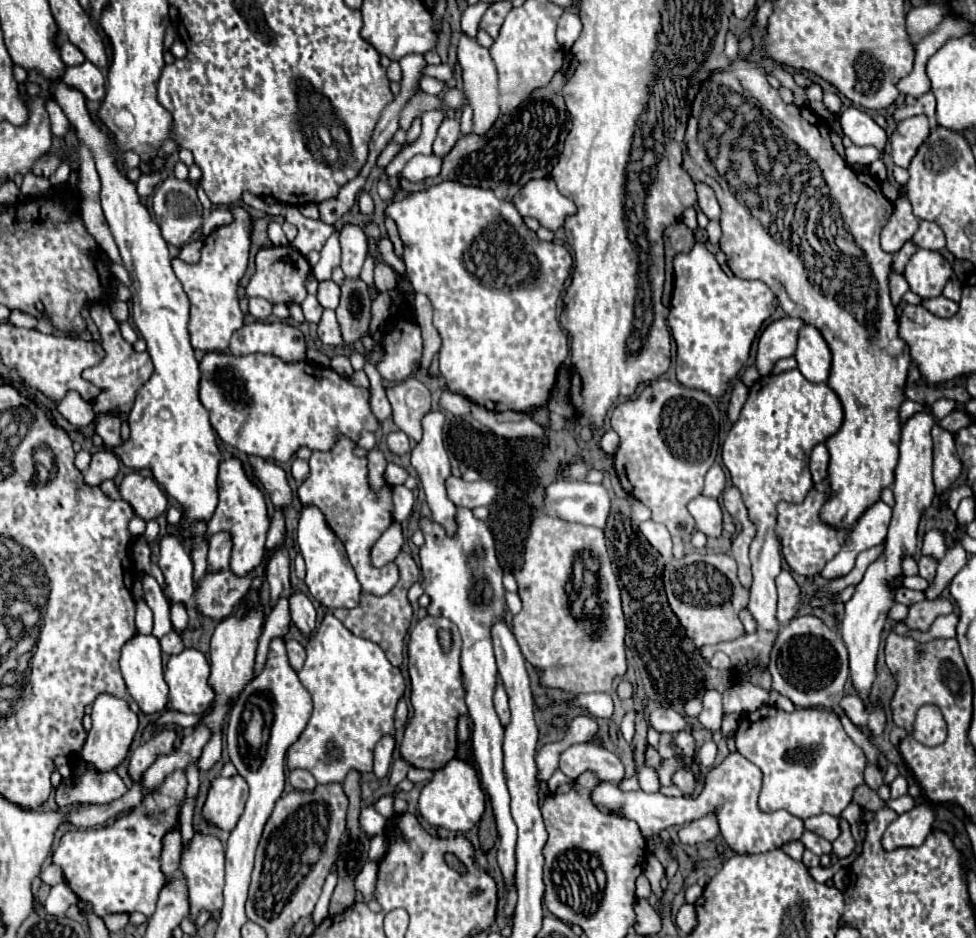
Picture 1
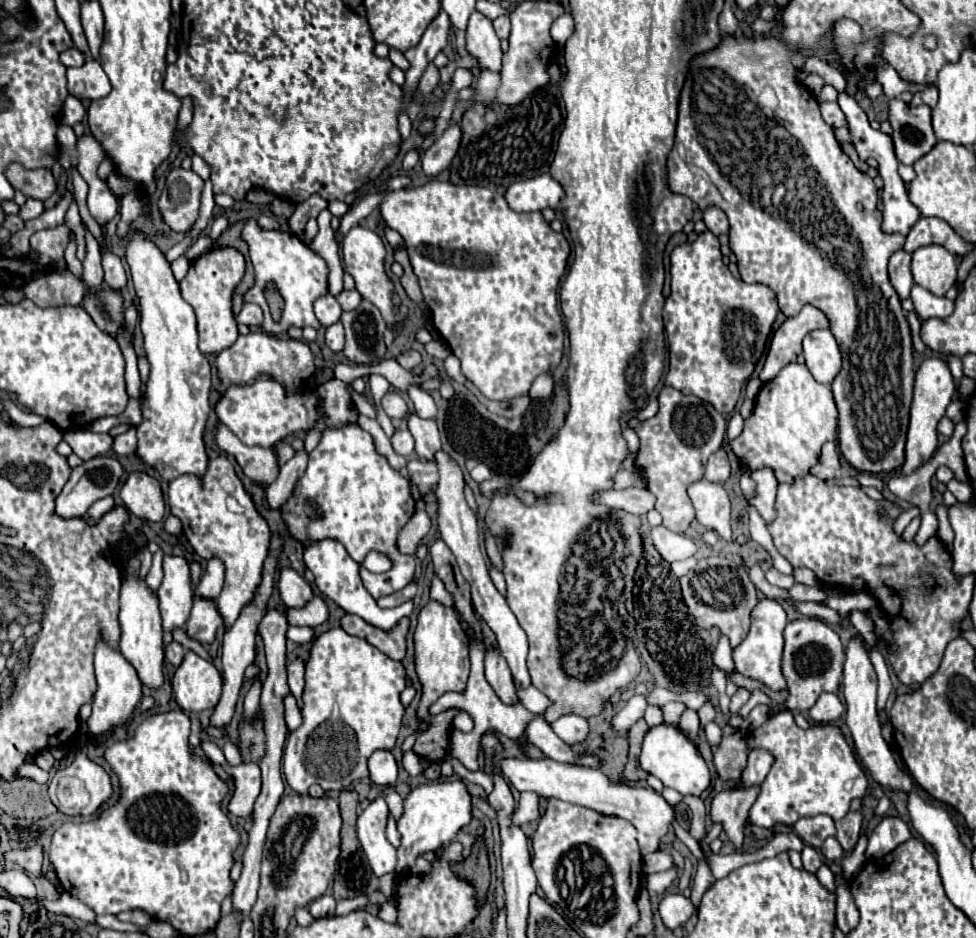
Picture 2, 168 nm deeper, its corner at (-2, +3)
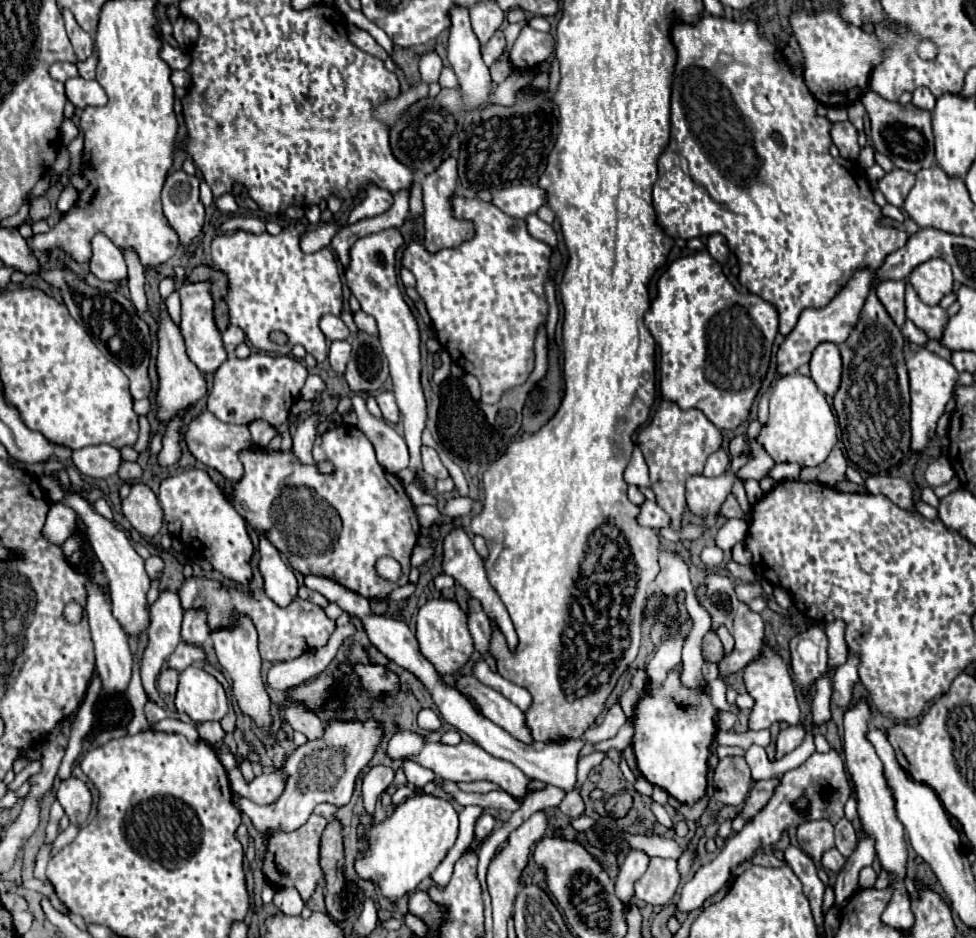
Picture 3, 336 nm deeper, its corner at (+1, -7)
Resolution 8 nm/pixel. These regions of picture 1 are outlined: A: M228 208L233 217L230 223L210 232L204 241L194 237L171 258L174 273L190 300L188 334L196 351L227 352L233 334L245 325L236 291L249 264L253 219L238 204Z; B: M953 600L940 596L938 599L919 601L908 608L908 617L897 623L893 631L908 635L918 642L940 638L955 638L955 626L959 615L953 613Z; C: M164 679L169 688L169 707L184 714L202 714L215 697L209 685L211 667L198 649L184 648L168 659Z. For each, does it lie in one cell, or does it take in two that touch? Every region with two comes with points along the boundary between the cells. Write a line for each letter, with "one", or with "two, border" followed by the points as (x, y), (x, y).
A: two, border (203, 241), (198, 260), (193, 263), (185, 262), (175, 254)
B: two, border (952, 612), (940, 615), (924, 631), (910, 629), (905, 624), (900, 623)
C: one

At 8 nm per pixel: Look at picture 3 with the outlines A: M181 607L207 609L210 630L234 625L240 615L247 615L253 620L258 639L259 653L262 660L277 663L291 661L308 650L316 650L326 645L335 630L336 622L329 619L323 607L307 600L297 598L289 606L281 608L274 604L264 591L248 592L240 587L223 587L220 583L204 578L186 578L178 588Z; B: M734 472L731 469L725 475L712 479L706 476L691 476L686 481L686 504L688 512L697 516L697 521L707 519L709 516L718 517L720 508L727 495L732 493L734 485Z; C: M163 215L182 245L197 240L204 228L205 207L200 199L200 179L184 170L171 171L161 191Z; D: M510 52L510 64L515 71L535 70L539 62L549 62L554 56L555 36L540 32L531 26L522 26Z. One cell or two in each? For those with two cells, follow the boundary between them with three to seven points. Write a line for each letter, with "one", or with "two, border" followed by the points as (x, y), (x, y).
A: one
B: one
C: one
D: one

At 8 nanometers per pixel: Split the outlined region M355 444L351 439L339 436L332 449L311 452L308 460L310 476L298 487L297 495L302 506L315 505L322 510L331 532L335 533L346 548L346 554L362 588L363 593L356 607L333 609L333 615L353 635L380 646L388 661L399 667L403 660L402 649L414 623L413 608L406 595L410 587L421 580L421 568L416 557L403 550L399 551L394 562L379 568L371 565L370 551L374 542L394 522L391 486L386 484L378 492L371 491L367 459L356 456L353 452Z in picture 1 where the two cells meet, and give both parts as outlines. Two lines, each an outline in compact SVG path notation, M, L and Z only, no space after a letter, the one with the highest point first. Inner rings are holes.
M344 436L328 451L311 452L308 460L310 476L298 487L298 498L302 506L315 505L322 510L330 525L331 532L342 541L350 564L354 568L363 593L371 595L386 595L397 585L399 572L394 562L376 568L371 565L370 551L374 542L385 533L392 518L393 502L391 486L386 486L378 492L373 492L368 484L367 459L356 456L353 452L355 442Z
M401 550L395 557L394 563L399 572L397 585L386 595L371 595L362 593L358 605L351 609L339 608L333 609L333 615L341 621L342 625L357 637L372 641L375 645L380 646L384 651L388 661L399 667L402 663L402 652L407 641L410 628L414 623L413 608L406 596L408 590L415 583L421 580L421 568L414 555L407 554Z

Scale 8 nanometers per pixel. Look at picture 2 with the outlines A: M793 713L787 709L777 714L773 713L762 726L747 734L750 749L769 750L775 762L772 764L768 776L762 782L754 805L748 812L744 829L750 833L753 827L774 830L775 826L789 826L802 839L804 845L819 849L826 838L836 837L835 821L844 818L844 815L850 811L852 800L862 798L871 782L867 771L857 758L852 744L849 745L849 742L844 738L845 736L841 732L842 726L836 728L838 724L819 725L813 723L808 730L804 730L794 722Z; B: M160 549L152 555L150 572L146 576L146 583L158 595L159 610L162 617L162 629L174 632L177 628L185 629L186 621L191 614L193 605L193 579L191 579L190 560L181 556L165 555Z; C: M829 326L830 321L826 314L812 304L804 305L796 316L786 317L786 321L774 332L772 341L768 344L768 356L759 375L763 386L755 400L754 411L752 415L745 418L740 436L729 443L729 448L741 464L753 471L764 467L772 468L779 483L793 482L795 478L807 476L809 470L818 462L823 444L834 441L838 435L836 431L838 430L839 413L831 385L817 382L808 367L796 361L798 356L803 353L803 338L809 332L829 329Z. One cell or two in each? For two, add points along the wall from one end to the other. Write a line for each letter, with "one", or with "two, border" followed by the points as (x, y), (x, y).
A: two, border (834, 821), (827, 814), (818, 813), (816, 815), (800, 817), (792, 827)
B: two, border (165, 555), (162, 559), (163, 576), (156, 590), (157, 592)
C: two, border (796, 362), (788, 363), (774, 377), (763, 383)

